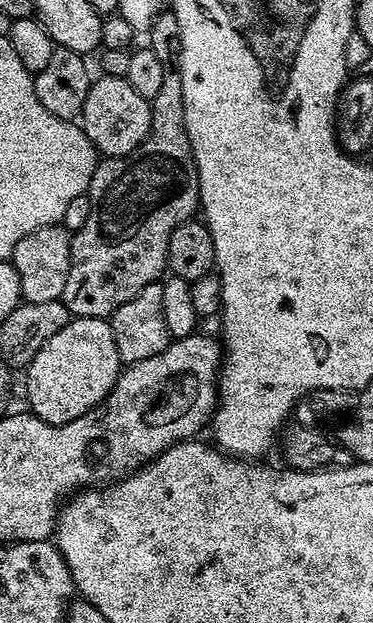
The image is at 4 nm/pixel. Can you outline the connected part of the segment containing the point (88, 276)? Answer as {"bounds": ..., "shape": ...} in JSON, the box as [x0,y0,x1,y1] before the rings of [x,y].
{"bounds":[61,70,199,319],"shape":[[[167,70],[160,90],[149,102],[151,127],[146,139],[130,155],[103,158],[92,173],[88,192],[88,221],[84,221],[79,231],[73,232],[70,240],[68,282],[64,285],[61,298],[71,316],[80,319],[106,319],[113,311],[120,309],[124,301],[132,301],[132,297],[136,297],[136,293],[140,293],[144,285],[159,282],[167,270],[168,241],[172,233],[182,223],[191,222],[199,210],[198,166],[192,157],[192,145],[188,141],[188,129],[184,125],[181,70]]]}

